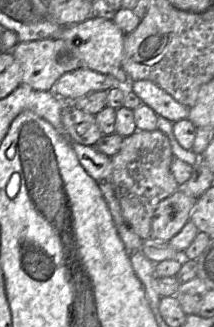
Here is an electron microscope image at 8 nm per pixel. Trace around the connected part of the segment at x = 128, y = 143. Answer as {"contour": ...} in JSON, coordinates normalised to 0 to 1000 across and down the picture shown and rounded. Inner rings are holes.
{"contour":[[[636,394],[621,410],[575,422],[556,465],[519,480],[523,557],[575,667],[626,713],[668,734],[706,728],[710,664],[738,624],[841,575],[794,520],[808,480],[790,425],[743,394],[720,401]]]}

